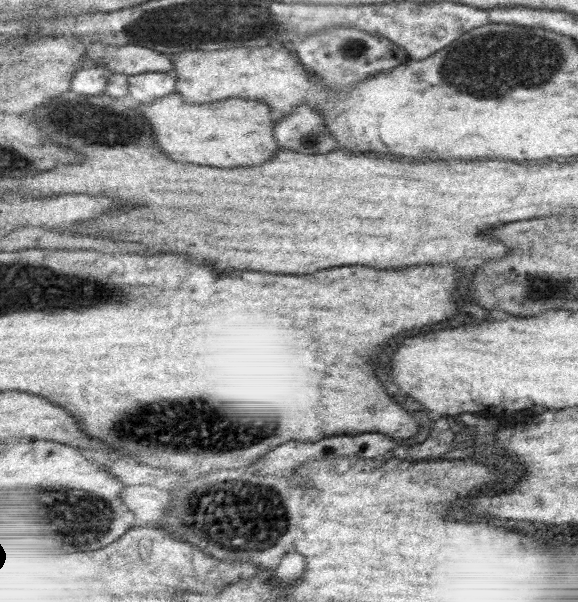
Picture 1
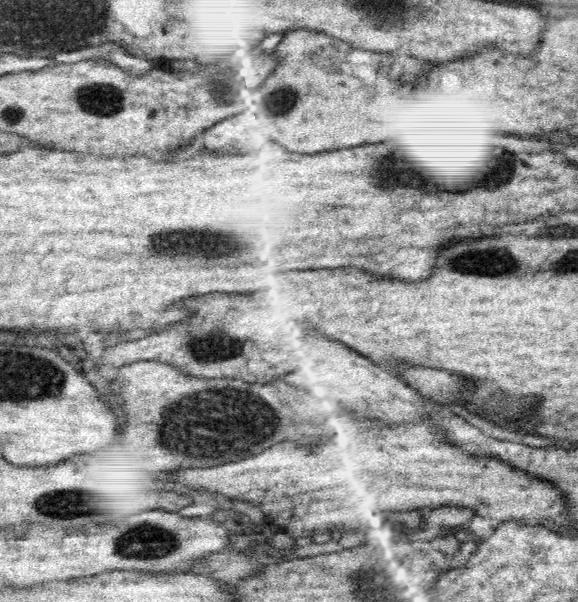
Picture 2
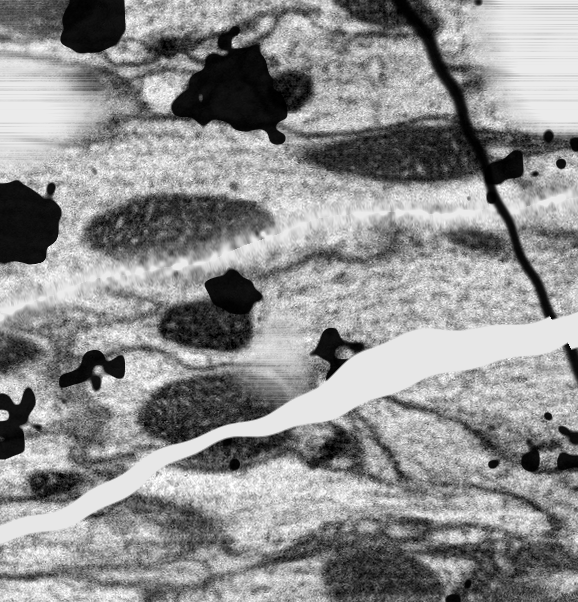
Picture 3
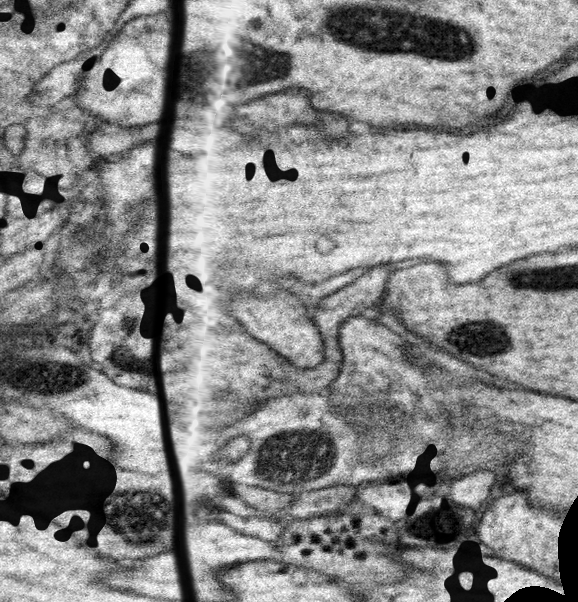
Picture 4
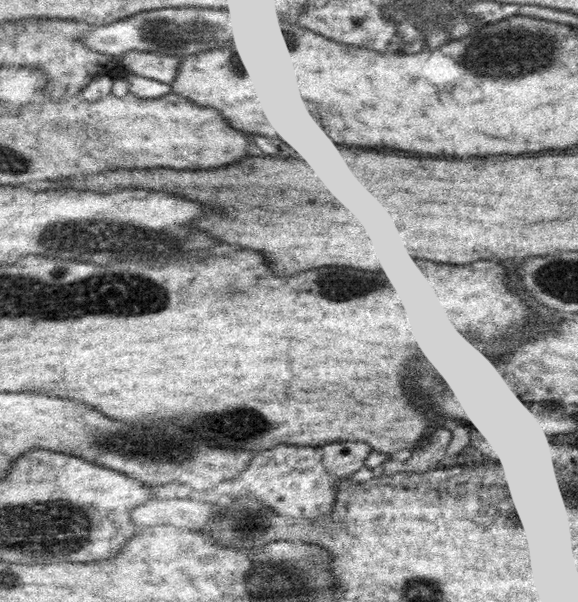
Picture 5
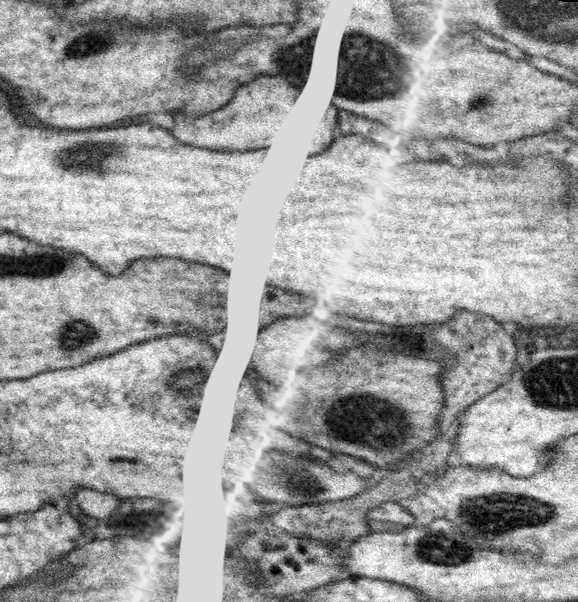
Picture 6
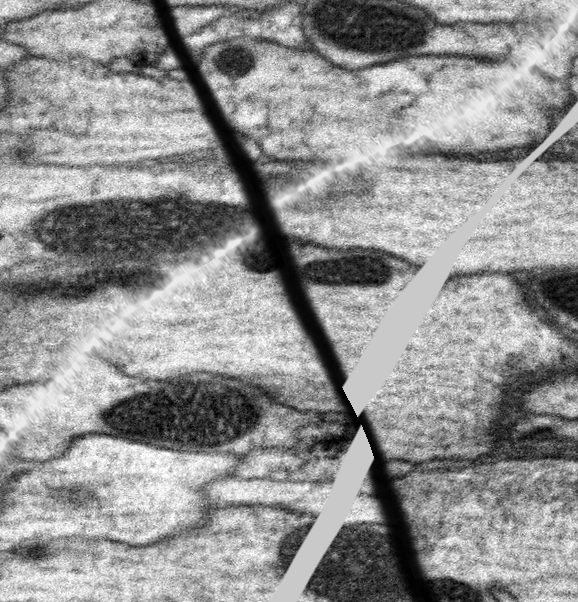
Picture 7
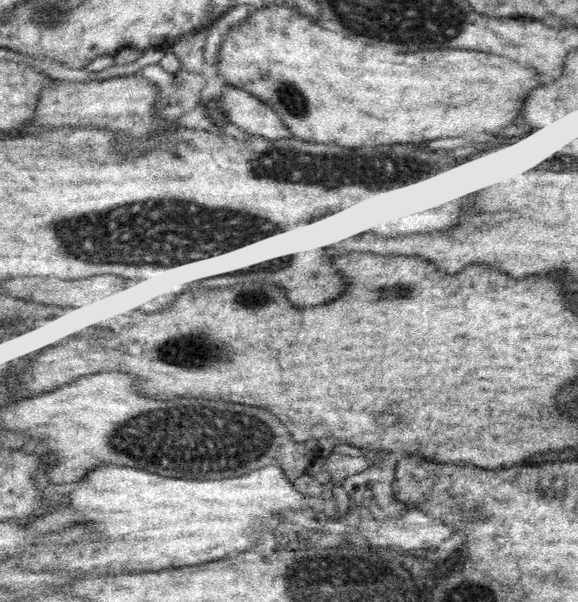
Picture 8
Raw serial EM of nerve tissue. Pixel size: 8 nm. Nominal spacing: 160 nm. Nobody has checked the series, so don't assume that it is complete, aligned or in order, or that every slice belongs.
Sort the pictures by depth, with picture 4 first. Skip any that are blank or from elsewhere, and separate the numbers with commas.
4, 6, 2, 3, 8, 7, 5, 1

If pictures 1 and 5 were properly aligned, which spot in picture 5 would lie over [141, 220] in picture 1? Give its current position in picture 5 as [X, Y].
[135, 223]

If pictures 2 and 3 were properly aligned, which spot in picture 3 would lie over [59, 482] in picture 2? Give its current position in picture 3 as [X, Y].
[64, 462]

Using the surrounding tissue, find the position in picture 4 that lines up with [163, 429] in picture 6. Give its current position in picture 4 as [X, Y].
[389, 436]

